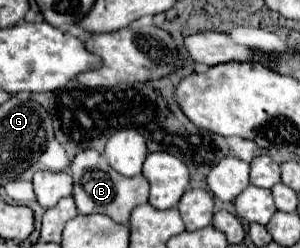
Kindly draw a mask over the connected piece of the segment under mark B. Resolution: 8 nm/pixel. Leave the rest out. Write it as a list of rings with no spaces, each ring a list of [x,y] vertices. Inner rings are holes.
[[[81,151],[75,157],[69,173],[75,179],[73,199],[77,203],[79,213],[83,213],[83,215],[105,213],[111,219],[115,219],[117,223],[129,223],[131,211],[137,205],[147,203],[147,199],[149,199],[149,183],[143,175],[123,177],[117,171],[111,171],[111,167],[107,167],[107,159],[103,159],[103,155],[97,151]]]

